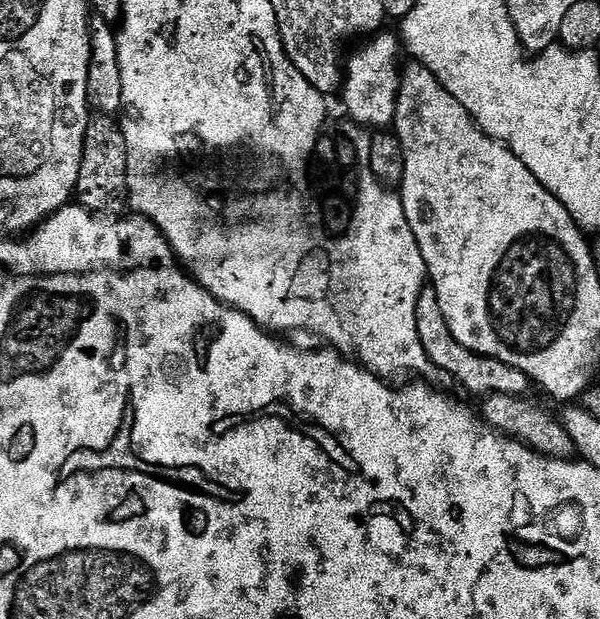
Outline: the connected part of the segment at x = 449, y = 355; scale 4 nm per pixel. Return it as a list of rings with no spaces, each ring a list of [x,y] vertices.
[[[424,287],[417,299],[417,335],[421,335],[421,347],[425,347],[425,355],[429,355],[435,366],[443,370],[448,378],[456,377],[471,393],[479,393],[478,395],[504,393],[521,397],[528,392],[527,388],[532,388],[533,382],[521,371],[510,369],[497,359],[483,357],[479,353],[461,347],[461,343],[453,339],[449,323],[445,323],[445,315],[441,315],[441,303],[437,303],[437,291],[430,287]]]

